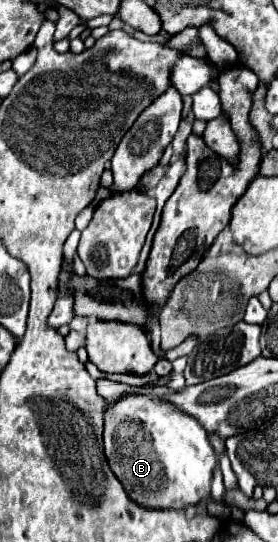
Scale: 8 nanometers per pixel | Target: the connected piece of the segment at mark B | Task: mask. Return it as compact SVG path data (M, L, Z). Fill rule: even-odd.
M126 394L118 402L106 406L104 414L104 454L116 478L128 496L146 508L184 508L198 504L210 494L212 472L218 464L216 452L208 442L208 432L186 412L178 412L174 404L152 394Z

